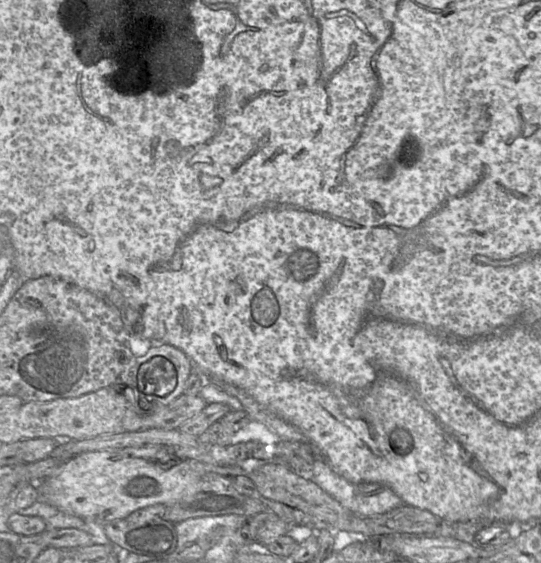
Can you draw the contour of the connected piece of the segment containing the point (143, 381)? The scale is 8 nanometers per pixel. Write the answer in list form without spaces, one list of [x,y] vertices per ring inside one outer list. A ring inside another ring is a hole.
[[[155,356],[139,368],[138,388],[141,392],[164,397],[175,385],[174,364],[165,357]]]

